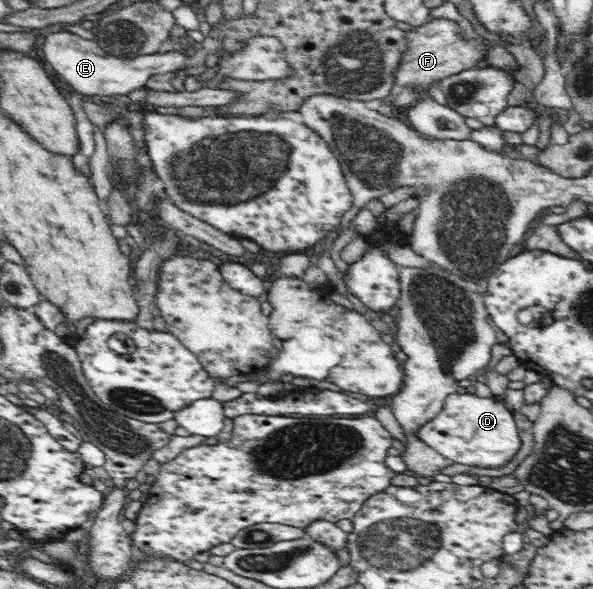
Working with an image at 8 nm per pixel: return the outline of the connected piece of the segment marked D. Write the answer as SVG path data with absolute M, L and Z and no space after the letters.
M474 393L449 394L441 412L418 428L416 435L448 460L478 468L502 468L518 454L522 444L514 414L502 399L494 395L482 398Z

